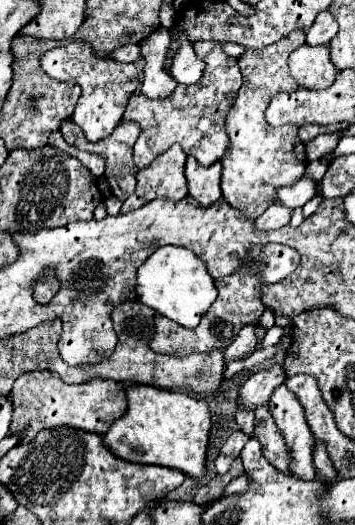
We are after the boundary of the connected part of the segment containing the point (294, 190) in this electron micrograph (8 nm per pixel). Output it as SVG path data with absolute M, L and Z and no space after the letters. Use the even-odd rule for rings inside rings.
M303 174L293 186L279 190L279 202L287 204L289 208L305 206L313 196L317 196L317 192L319 192L317 182L313 178L309 178L307 174Z

